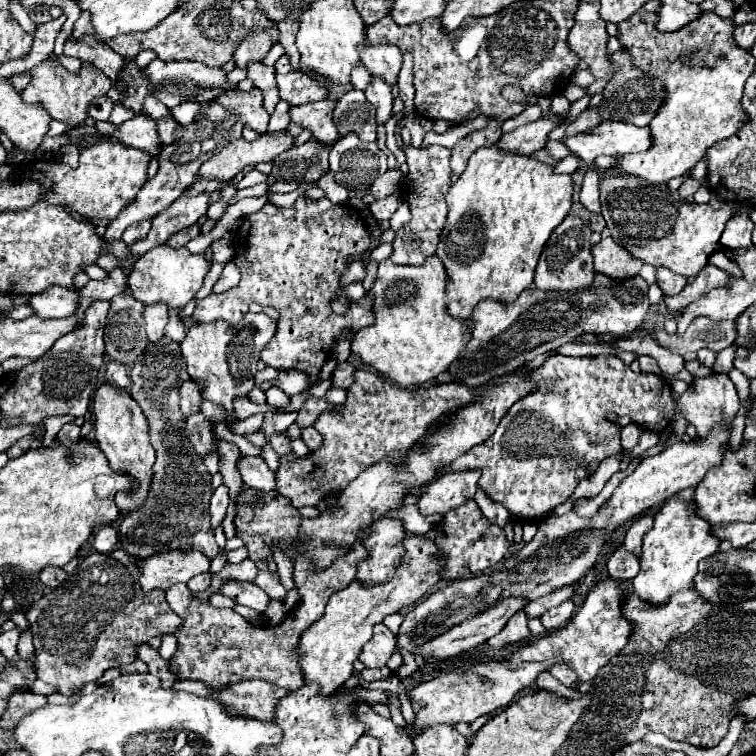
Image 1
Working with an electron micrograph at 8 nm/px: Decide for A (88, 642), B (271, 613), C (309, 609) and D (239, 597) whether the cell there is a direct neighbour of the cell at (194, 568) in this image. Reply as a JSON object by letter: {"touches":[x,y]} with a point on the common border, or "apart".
{"A":{"touches":[139,580]},"B":"apart","C":{"touches":[175,583]},"D":"apart"}

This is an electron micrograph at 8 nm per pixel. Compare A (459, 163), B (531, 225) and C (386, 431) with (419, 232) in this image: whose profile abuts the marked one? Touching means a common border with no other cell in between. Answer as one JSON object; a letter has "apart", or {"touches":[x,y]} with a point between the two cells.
{"A":{"touches":[449,161]},"B":{"touches":[446,218]},"C":"apart"}

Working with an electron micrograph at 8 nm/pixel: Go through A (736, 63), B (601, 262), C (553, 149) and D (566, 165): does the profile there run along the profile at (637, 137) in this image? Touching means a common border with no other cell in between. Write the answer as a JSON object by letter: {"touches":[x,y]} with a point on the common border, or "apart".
{"A":{"touches":[640,151]},"B":"apart","C":{"touches":[566,146]},"D":{"touches":[575,155]}}

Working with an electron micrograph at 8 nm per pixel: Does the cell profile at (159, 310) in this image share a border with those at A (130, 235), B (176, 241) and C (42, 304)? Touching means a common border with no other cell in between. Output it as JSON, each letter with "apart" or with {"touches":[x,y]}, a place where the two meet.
{"A":"apart","B":"apart","C":"apart"}

